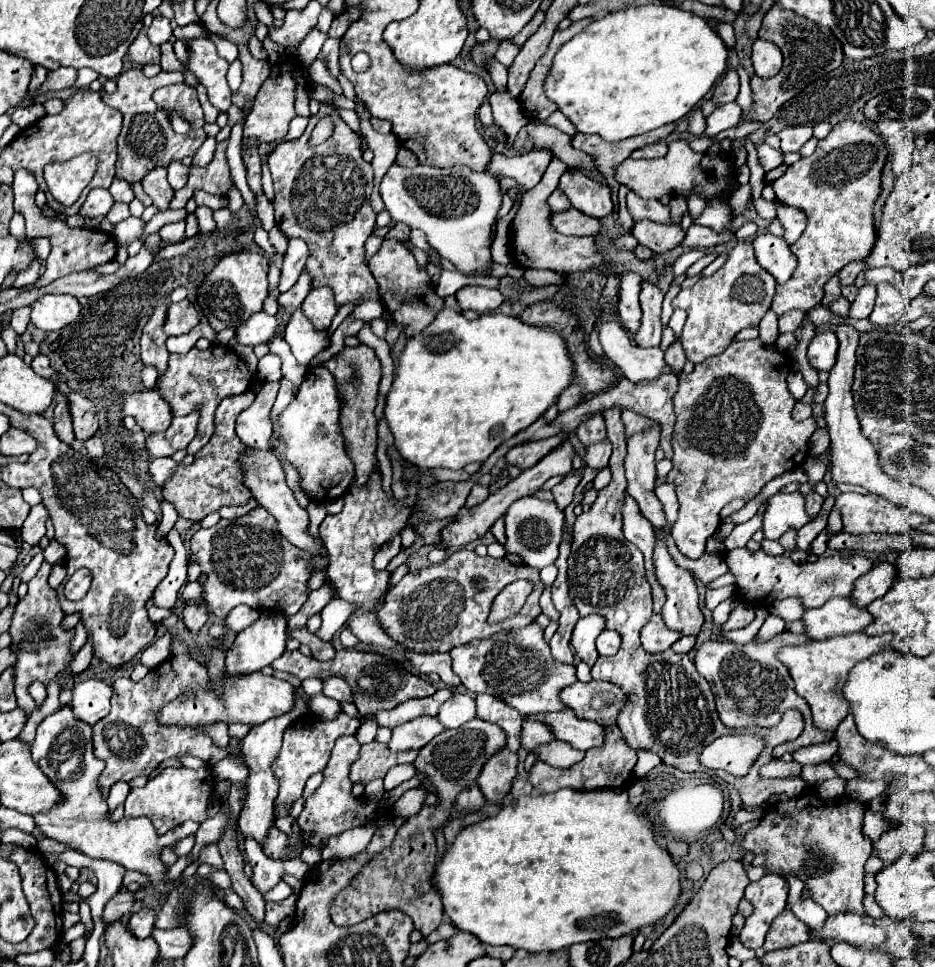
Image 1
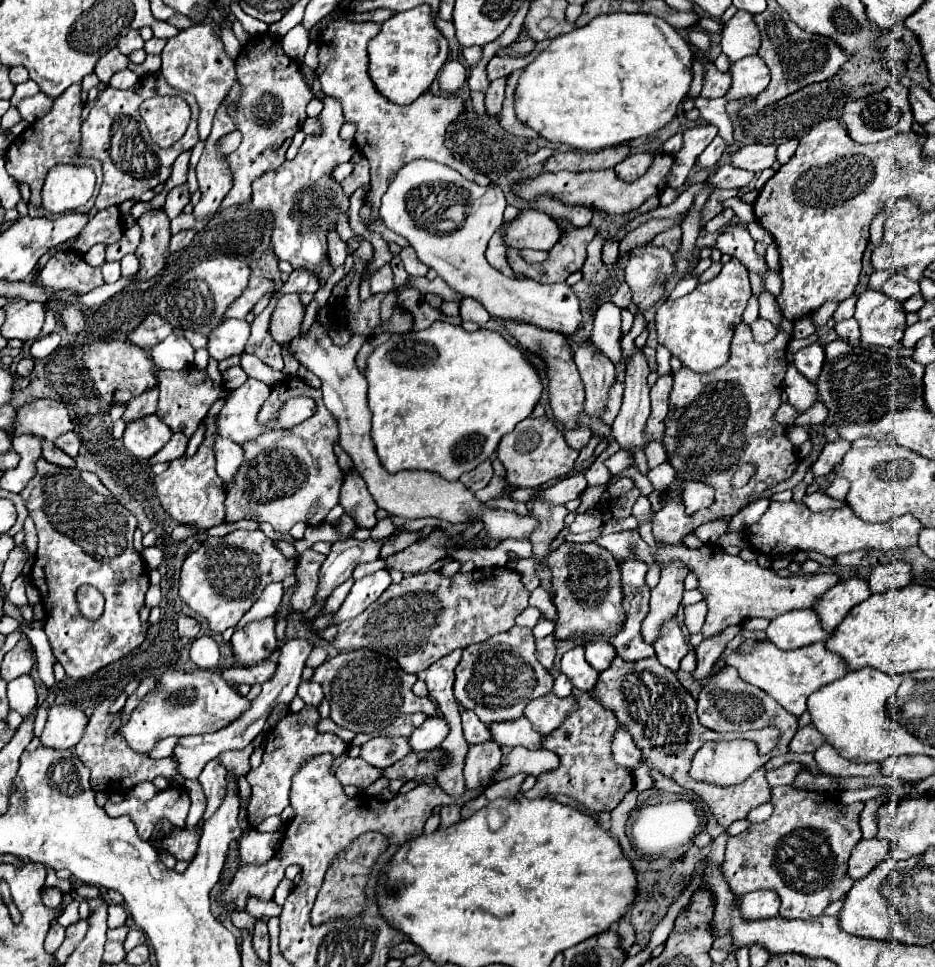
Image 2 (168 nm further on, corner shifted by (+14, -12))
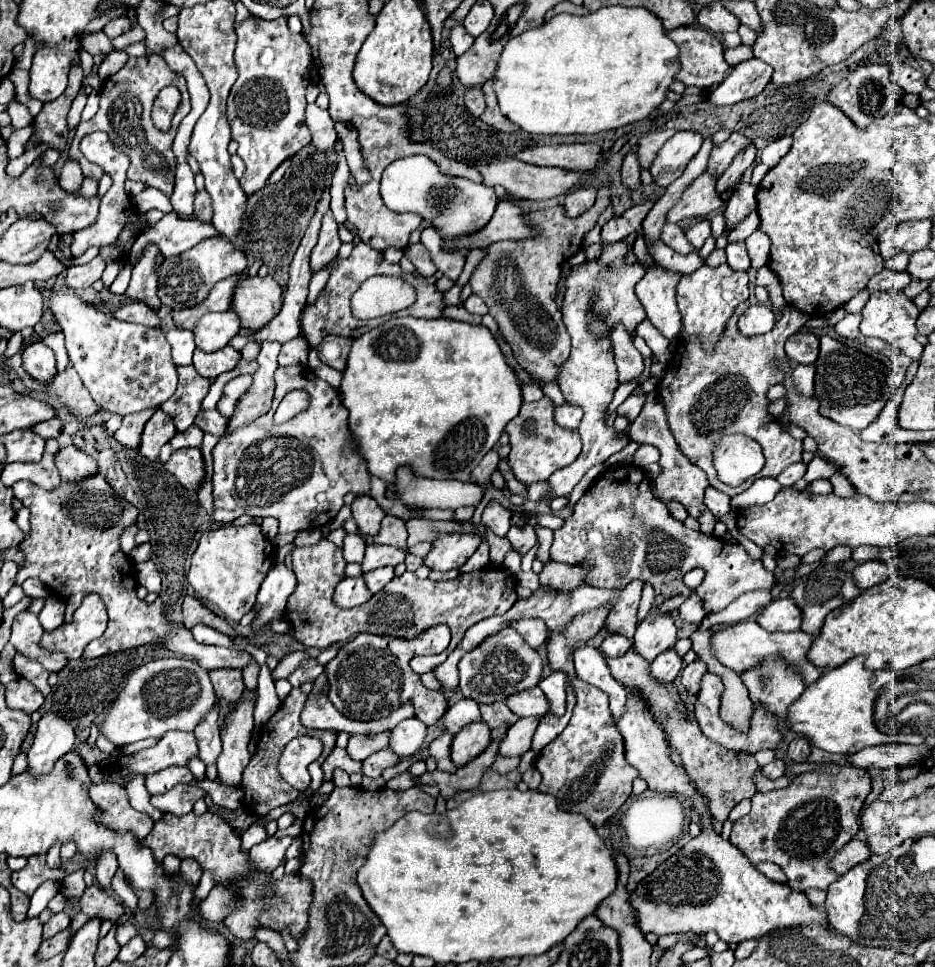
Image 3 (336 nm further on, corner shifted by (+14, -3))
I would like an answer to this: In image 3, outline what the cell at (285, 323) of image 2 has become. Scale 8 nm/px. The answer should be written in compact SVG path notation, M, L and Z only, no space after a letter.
M247 273L235 285L231 311L241 319L243 329L263 329L281 309L281 287L271 277L249 277Z

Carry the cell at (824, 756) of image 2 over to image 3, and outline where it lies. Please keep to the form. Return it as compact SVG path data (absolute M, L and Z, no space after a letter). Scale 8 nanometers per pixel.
M765 659L761 667L753 667L753 671L745 671L739 677L749 689L751 701L755 705L763 705L765 711L781 719L785 719L789 705L805 691L801 675L797 675L797 671L789 671L789 667L785 667L785 663L777 663L777 659Z

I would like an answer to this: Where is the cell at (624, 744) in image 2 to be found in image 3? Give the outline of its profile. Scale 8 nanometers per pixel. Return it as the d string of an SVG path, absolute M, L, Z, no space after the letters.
M583 645L583 647L579 647L575 651L573 661L575 661L575 671L577 671L579 679L583 679L585 683L589 683L589 685L593 685L593 687L597 687L597 689L601 689L601 691L605 691L609 695L611 715L617 721L625 711L627 691L609 673L605 657L595 647Z

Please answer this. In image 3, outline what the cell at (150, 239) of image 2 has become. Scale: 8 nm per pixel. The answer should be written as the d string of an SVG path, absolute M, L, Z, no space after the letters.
M157 245L145 247L145 255L137 263L137 267L133 269L133 277L131 277L131 283L129 283L127 293L125 293L131 299L147 303L153 311L159 311L159 307L161 307L161 301L157 297L157 271L153 267L157 253L159 253Z

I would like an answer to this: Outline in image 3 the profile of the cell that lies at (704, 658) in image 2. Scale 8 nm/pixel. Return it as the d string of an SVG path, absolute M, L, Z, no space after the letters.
M697 659L695 663L691 663L691 665L687 665L687 667L683 669L681 683L683 683L683 687L685 687L685 691L687 691L689 695L697 695L697 691L699 691L699 681L701 681L701 677L703 677L705 671L707 671L707 665L705 665L701 659Z

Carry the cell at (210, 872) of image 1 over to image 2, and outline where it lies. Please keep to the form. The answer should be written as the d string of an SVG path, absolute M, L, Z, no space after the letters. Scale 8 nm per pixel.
M233 910L230 914L231 922L233 926L237 928L249 928L253 932L253 924L255 924L255 918L249 916L247 912L239 912L239 910Z

